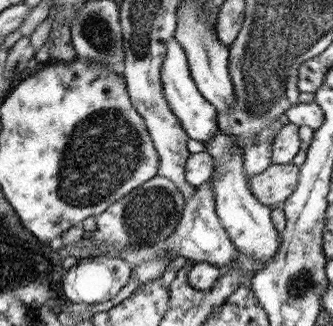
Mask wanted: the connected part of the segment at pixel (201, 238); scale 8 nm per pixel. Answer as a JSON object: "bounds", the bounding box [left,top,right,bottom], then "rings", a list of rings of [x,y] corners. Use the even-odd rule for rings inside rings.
{"bounds":[114,174,236,269],"rings":[[[213,174],[207,182],[195,187],[195,194],[191,198],[185,198],[186,204],[184,205],[183,213],[179,218],[178,224],[174,229],[173,233],[170,236],[167,236],[164,240],[155,243],[154,245],[136,245],[130,246],[123,249],[120,254],[114,254],[114,257],[119,257],[123,259],[126,264],[131,267],[137,267],[141,264],[144,264],[145,260],[151,260],[158,257],[170,257],[171,259],[181,259],[181,260],[192,260],[196,262],[208,262],[208,264],[213,265],[219,269],[226,268],[230,266],[230,262],[235,262],[236,258],[236,249],[233,247],[233,244],[229,241],[228,235],[225,233],[225,230],[219,224],[216,213],[214,212],[214,198],[213,190],[211,190],[211,179],[213,179]]]}

